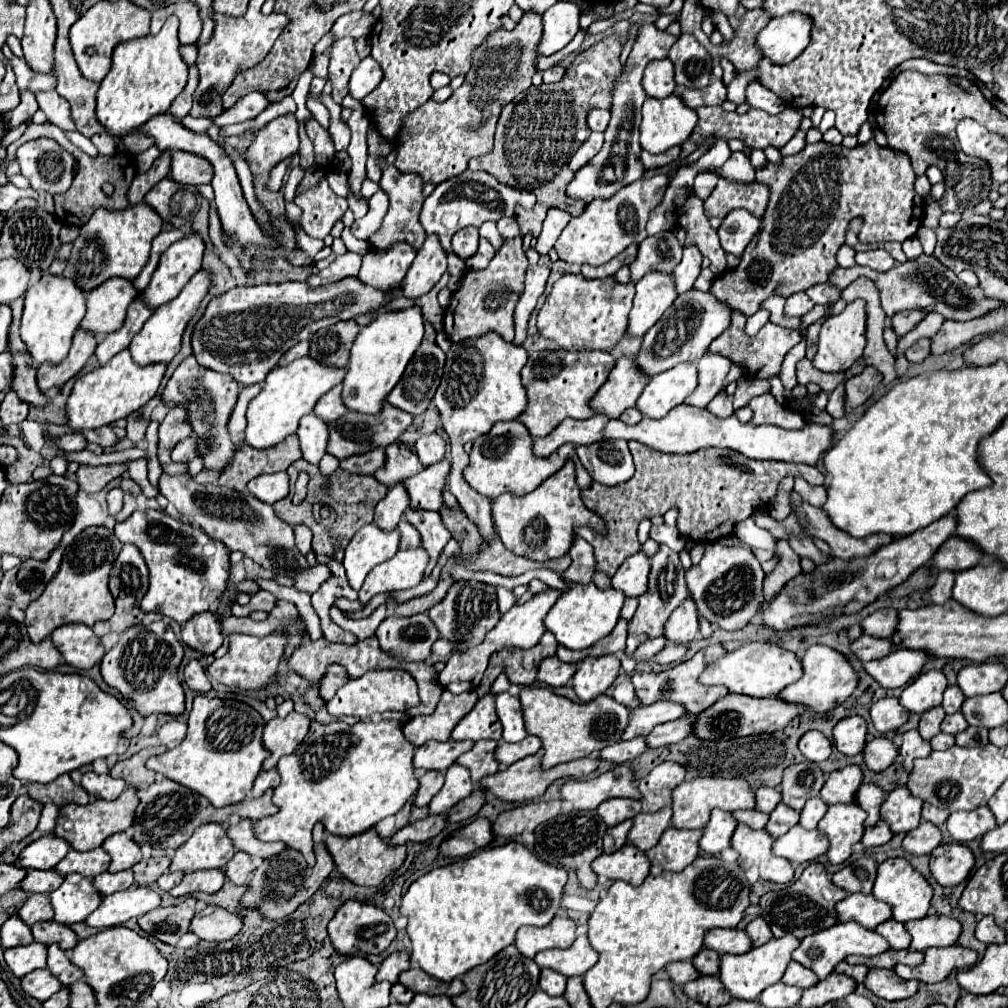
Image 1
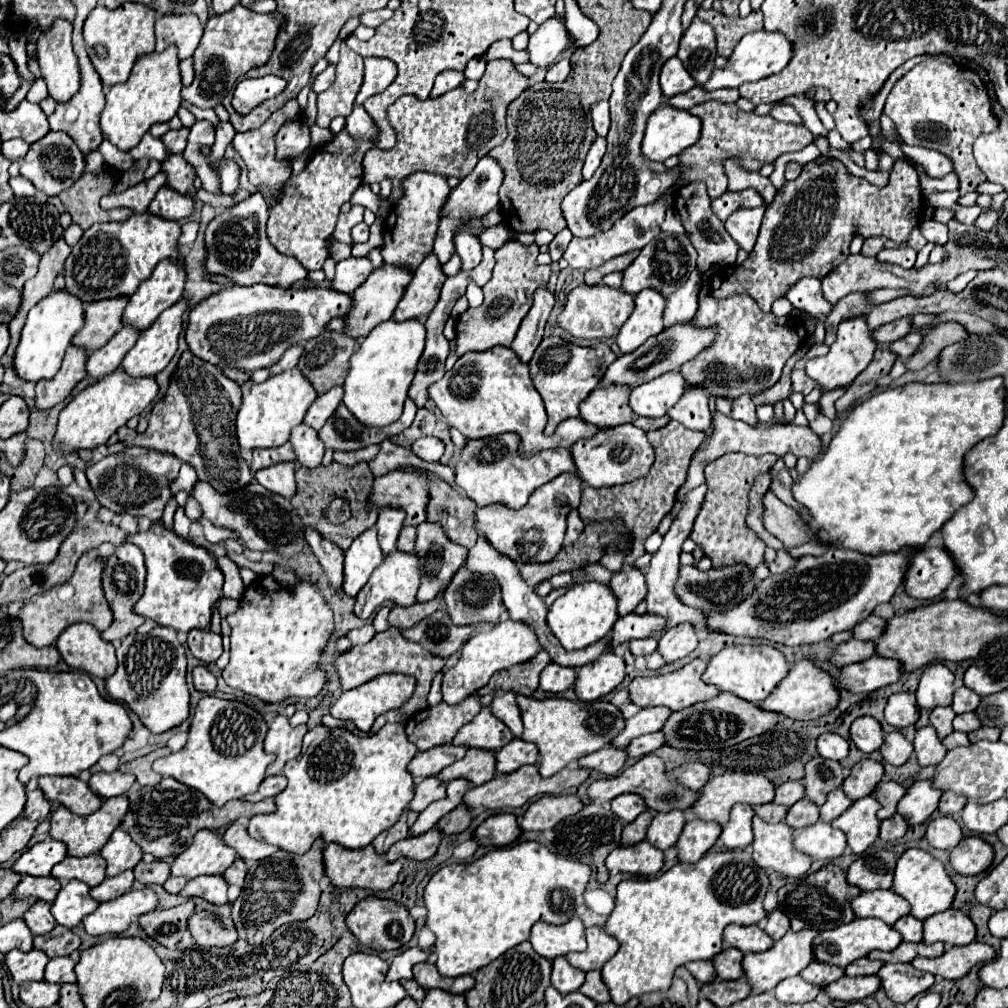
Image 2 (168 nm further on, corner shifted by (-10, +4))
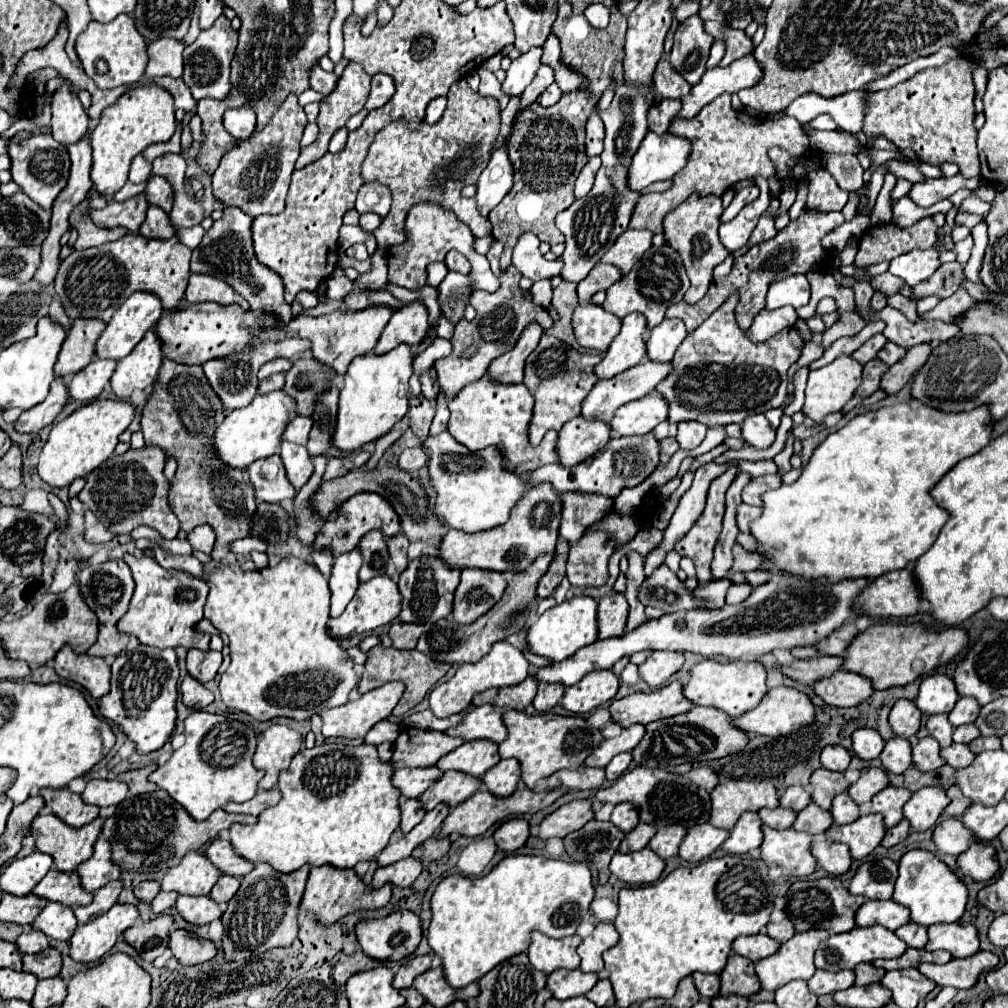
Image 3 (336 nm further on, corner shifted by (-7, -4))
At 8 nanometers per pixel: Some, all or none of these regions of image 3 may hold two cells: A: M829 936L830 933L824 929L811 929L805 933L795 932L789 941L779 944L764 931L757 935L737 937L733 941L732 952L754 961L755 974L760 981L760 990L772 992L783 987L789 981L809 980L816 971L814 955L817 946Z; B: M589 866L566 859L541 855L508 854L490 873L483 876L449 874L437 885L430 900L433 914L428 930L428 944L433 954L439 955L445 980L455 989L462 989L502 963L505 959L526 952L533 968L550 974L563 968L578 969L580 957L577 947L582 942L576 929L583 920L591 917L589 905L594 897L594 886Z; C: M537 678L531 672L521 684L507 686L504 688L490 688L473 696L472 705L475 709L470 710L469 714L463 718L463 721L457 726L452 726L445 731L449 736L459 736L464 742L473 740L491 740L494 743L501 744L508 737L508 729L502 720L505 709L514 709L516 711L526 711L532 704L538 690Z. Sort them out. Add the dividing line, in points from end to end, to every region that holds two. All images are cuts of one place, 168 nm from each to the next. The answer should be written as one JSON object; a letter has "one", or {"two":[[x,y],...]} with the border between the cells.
{"A":{"two":[[780,944],[773,954],[754,962]]},"B":{"two":[[574,934],[555,938],[534,930],[530,934],[526,951]]},"C":{"two":[[475,706],[490,703],[504,709]]}}

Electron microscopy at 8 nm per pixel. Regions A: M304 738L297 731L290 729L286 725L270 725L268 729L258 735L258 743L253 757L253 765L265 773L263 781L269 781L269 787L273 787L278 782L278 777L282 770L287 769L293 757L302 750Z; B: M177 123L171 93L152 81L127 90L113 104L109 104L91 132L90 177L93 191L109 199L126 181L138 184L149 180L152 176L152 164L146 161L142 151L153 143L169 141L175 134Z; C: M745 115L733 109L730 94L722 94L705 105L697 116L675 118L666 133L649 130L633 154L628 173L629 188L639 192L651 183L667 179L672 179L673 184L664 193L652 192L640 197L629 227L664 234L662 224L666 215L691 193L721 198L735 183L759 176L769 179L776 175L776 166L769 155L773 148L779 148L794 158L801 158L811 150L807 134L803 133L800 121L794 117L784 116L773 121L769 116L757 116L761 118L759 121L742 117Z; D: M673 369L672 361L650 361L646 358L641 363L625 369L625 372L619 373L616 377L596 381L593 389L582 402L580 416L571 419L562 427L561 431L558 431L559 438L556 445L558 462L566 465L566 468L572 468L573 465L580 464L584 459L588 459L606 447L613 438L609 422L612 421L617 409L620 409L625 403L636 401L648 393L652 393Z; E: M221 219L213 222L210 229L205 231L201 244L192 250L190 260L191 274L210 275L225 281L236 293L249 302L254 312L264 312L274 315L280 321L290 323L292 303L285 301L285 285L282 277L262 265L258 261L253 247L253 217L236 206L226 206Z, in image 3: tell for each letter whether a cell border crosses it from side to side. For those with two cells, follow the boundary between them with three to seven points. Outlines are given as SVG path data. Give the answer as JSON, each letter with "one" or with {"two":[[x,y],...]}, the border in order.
{"A":"one","B":{"two":[[141,154],[139,153],[130,163],[127,172],[128,180]]},"C":{"two":[[668,131],[684,136],[691,142],[691,150],[686,163],[672,178]]},"D":{"two":[[580,416],[594,419],[608,422]]},"E":"one"}

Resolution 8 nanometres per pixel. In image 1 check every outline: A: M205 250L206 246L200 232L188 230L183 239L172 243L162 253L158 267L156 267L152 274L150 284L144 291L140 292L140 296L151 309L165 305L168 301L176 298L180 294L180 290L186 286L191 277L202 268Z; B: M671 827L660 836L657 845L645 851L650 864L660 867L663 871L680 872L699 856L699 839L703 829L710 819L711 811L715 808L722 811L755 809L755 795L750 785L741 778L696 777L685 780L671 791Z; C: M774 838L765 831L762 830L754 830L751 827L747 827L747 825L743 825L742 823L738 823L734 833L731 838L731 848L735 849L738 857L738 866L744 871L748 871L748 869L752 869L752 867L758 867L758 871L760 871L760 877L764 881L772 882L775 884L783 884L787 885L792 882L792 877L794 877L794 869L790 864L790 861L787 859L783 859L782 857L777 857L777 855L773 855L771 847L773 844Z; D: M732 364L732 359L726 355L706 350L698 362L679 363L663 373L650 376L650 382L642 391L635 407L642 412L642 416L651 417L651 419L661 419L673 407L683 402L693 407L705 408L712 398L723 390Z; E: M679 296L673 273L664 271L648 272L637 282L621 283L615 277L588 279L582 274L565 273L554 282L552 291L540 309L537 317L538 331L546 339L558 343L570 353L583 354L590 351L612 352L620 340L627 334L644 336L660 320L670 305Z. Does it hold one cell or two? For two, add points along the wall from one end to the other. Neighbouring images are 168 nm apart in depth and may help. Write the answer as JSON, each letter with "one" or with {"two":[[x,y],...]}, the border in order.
{"A":"one","B":{"two":[[671,826],[687,828],[702,830]]},"C":"one","D":{"two":[[697,362],[697,387],[685,401]]},"E":{"two":[[635,282],[632,304],[628,313],[628,333]]}}

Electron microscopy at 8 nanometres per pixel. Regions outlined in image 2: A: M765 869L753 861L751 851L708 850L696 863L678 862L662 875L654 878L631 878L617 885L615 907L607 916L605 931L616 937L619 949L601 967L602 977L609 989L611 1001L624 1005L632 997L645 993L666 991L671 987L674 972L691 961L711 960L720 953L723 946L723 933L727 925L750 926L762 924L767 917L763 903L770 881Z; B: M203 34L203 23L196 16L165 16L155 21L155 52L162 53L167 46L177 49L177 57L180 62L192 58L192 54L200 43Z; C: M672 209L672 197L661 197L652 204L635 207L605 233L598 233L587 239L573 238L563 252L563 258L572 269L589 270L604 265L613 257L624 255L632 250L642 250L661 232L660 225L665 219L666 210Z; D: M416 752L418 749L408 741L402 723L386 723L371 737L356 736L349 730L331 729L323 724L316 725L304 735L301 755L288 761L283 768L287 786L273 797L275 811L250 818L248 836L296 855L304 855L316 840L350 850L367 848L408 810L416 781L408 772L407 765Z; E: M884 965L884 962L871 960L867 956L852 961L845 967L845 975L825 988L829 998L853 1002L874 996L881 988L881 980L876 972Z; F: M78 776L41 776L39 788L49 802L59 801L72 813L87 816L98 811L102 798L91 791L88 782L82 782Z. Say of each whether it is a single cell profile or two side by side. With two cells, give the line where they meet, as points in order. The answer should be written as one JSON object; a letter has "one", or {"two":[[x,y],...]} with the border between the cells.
{"A":"one","B":"one","C":"one","D":"one","E":{"two":[[875,973],[872,972],[860,976],[845,974]]},"F":"one"}

